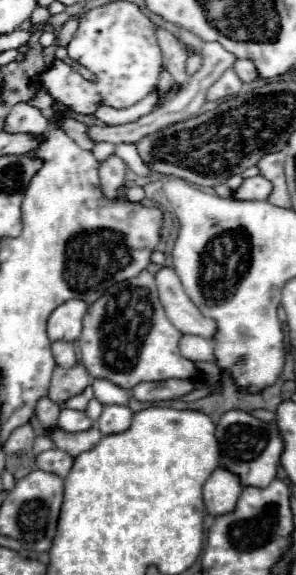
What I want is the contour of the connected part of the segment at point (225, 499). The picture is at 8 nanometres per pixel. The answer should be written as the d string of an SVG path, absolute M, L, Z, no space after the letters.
M218 467L210 479L204 483L204 505L210 515L218 513L230 513L234 509L240 493L242 493L242 483L236 473L228 471L226 467Z

